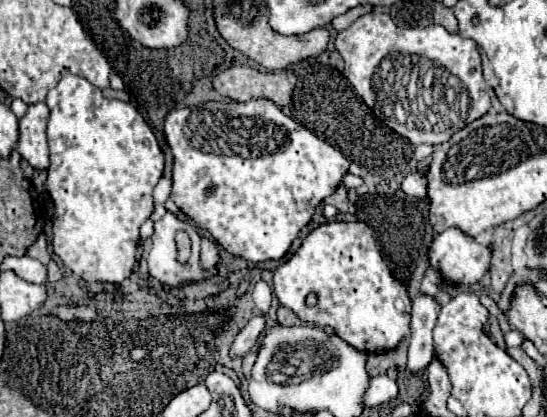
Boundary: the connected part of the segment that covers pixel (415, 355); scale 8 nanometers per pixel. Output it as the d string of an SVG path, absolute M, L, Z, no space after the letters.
M417 294L413 300L413 310L411 310L411 340L409 340L409 350L407 350L407 370L419 372L425 370L431 362L433 354L433 328L439 316L439 302L435 298Z

